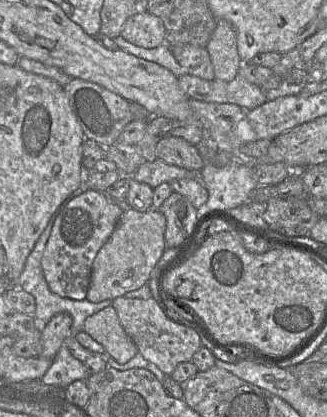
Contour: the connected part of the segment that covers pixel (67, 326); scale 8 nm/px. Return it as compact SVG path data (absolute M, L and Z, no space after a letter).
M58 313L46 325L42 325L41 352L38 356L53 361L64 339L71 335L71 326L72 318L67 313Z

